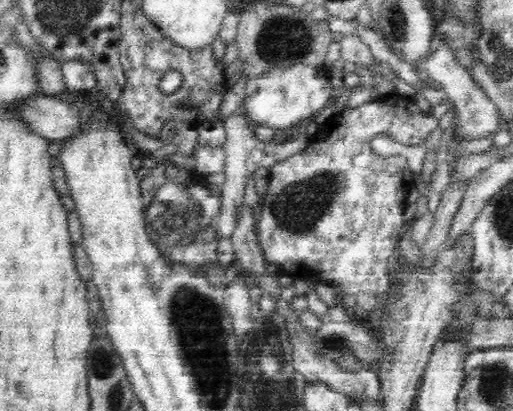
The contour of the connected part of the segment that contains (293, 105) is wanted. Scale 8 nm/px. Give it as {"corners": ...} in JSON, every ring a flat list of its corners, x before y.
{"corners":[[321,66,294,67,286,70,272,70,268,76,250,80,244,88,245,98,242,111,252,125,266,125,276,128,290,128,301,119,316,113,329,104,336,92,332,88,328,74]]}

